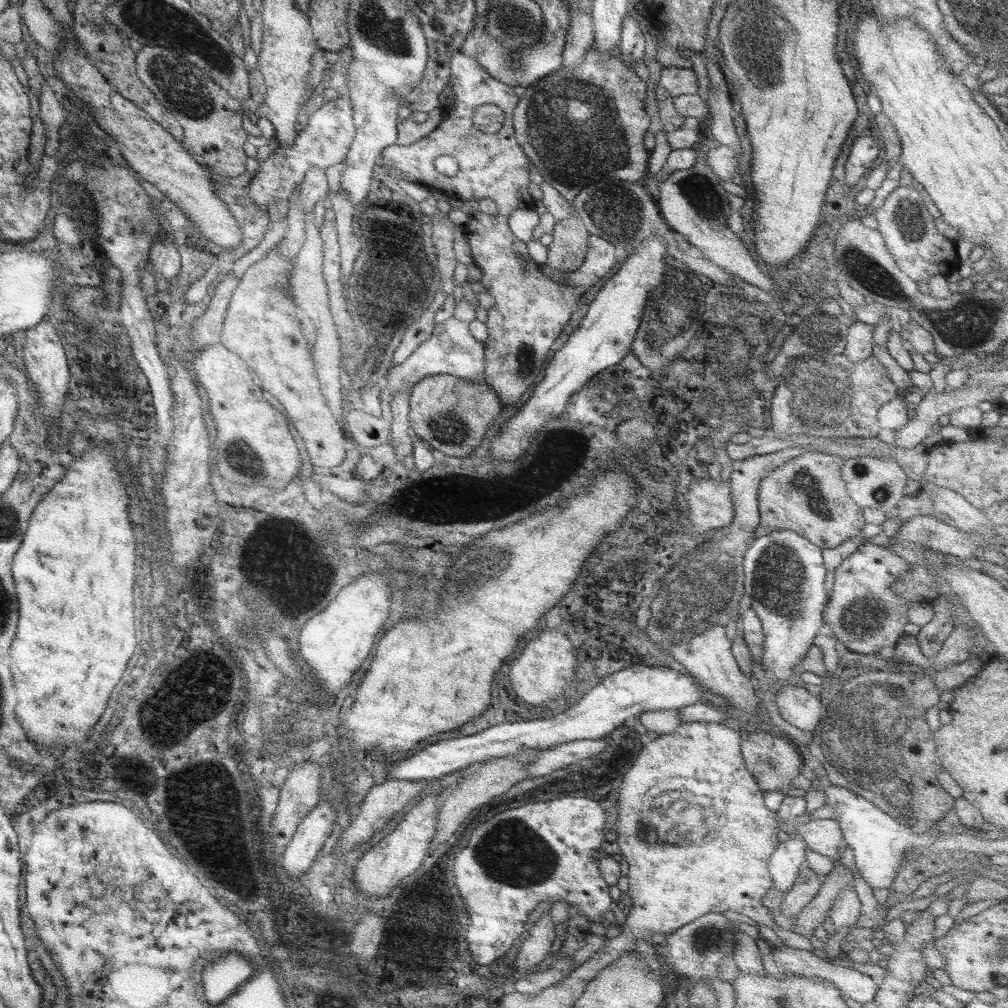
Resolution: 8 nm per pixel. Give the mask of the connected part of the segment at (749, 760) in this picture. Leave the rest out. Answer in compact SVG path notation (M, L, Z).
M764 731L754 733L742 733L740 739L740 753L743 757L746 769L757 782L762 792L770 790L782 790L790 785L797 776L800 766L803 764L801 754L796 752L791 740L783 740Z

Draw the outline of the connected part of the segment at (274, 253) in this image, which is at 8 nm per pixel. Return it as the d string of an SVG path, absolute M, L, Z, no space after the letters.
M276 246L247 267L231 293L218 342L239 356L253 376L261 380L261 390L267 390L285 408L312 466L330 469L342 462L349 445L335 417L325 416L325 400L319 394L313 360L307 350L310 346L299 332L297 308L288 295L286 278L291 267L291 259L279 256Z

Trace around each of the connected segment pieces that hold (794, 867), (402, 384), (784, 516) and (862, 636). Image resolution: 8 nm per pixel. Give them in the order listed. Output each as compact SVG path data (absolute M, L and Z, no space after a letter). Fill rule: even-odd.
M789 837L786 842L777 844L767 864L767 871L775 890L784 894L791 888L799 868L805 861L806 850L807 847L801 838Z
M450 316L445 322L435 324L431 335L417 346L401 364L393 366L387 373L387 389L389 396L397 391L411 389L411 386L425 377L437 374L450 374L467 383L483 383L483 343L475 340L468 331L468 323Z
M805 452L770 470L761 479L757 492L759 524L754 538L774 530L791 530L817 548L835 548L844 540L860 534L864 522L862 510L849 500L840 475L844 460L822 452Z
M863 542L855 552L844 558L839 566L832 570L834 581L822 616L824 622L831 628L839 647L859 655L875 654L876 656L880 653L888 653L893 648L897 639L905 634L903 626L908 622L906 612L910 605L907 599L893 593L892 584L907 572L907 568L909 564L897 557L889 548L875 545L873 542Z

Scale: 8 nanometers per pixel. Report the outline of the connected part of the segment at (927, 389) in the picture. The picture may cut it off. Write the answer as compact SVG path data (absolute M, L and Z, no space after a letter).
M913 370L908 371L908 376L912 386L916 390L920 390L924 393L922 400L918 403L915 411L915 417L913 420L907 420L899 430L895 430L894 443L896 446L901 448L911 448L917 444L921 443L921 440L926 437L926 435L932 431L932 427L936 424L936 421L940 416L949 415L950 412L954 410L959 410L963 407L977 407L977 403L985 402L990 400L990 395L988 394L989 389L983 388L983 386L973 386L973 388L961 388L953 389L953 392L947 392L942 394L936 394L932 391L932 382L930 380L929 374L925 372L915 372Z

